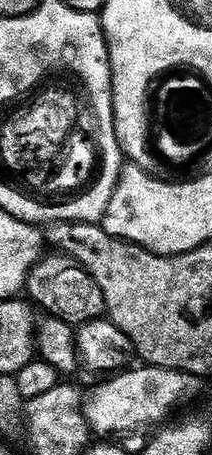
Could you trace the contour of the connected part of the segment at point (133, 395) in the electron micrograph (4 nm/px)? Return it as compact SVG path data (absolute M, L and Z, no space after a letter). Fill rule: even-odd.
M138 367L142 368L135 372L124 370L111 378L103 379L106 380L103 384L98 384L91 392L85 393L86 421L95 437L110 436L113 432L134 432L137 428L148 427L149 424L161 425L171 419L170 411L185 396L194 392L196 380L189 372L177 372L174 368Z

